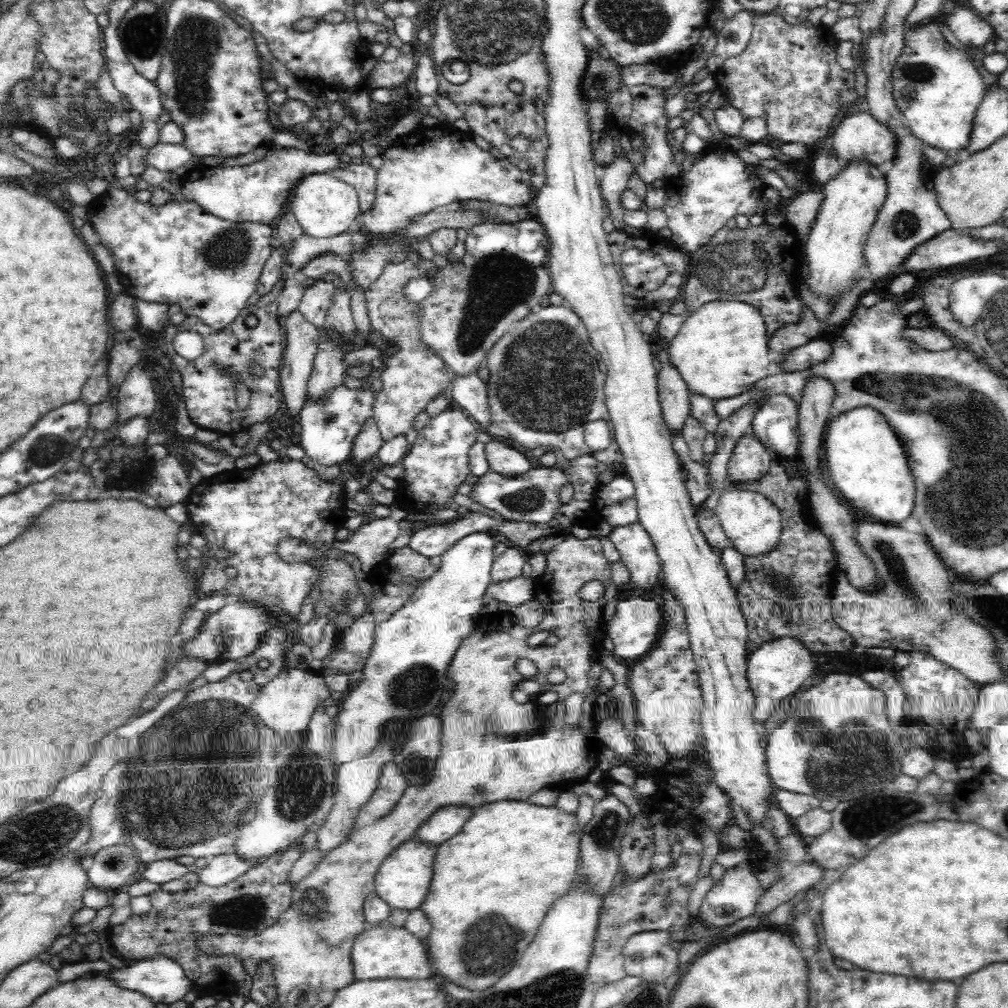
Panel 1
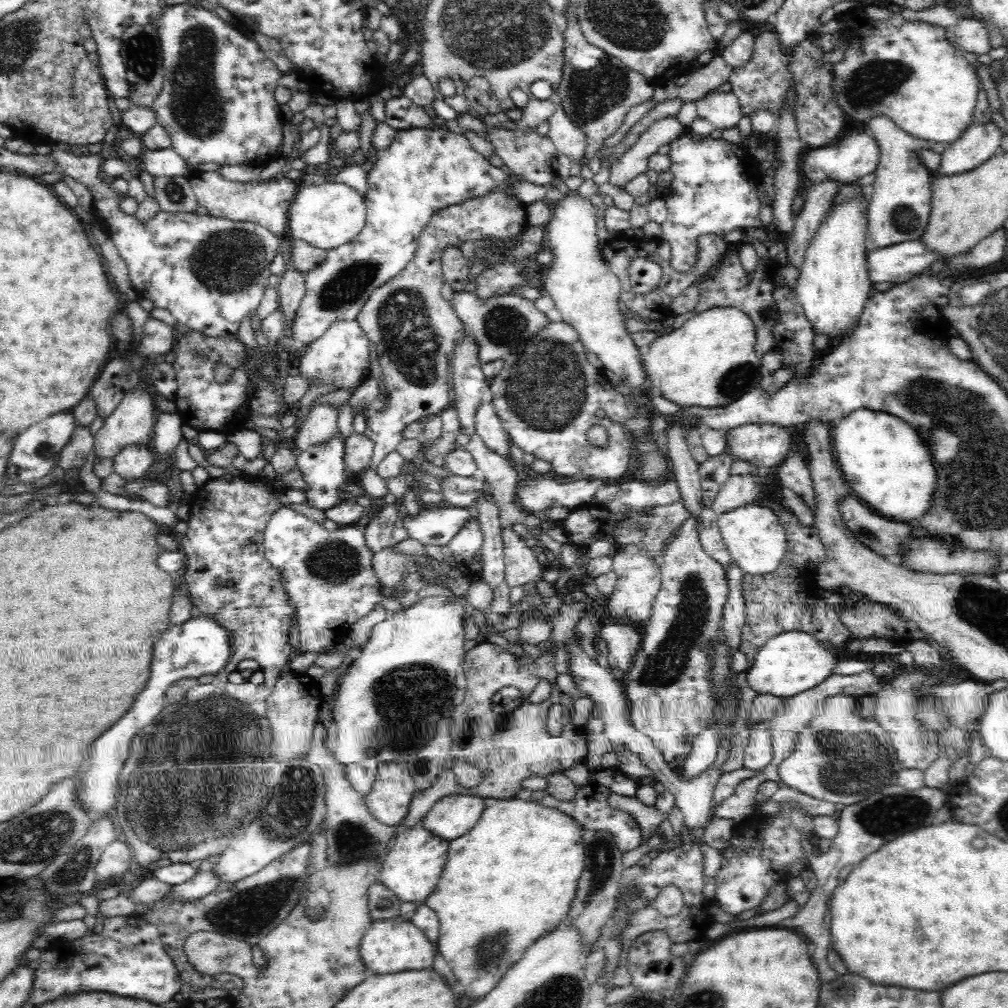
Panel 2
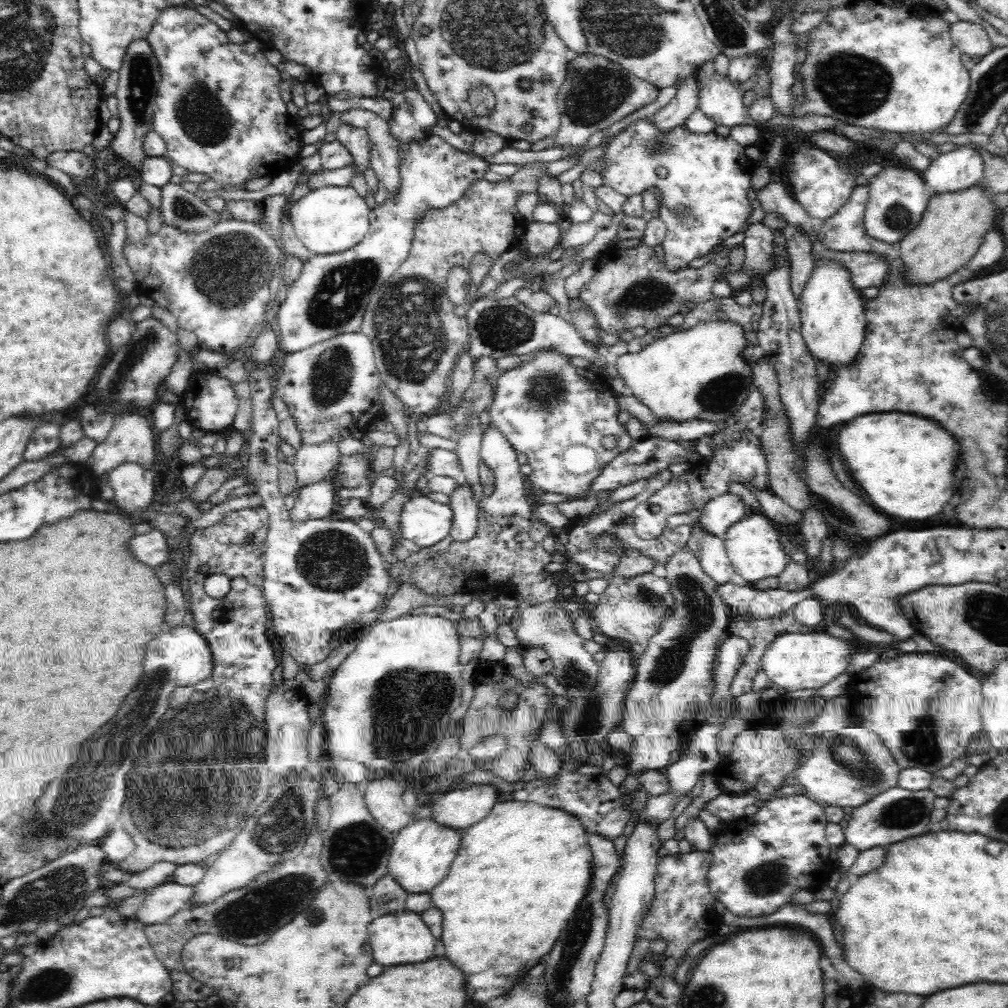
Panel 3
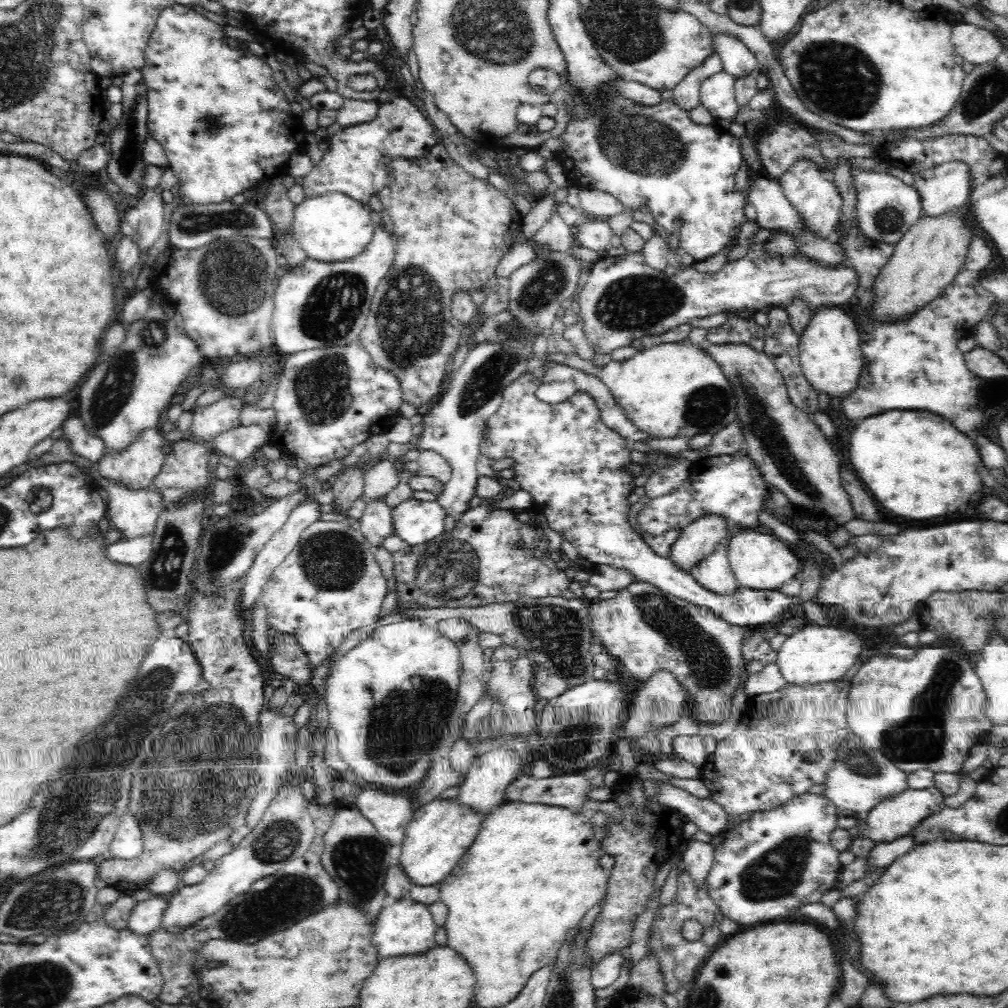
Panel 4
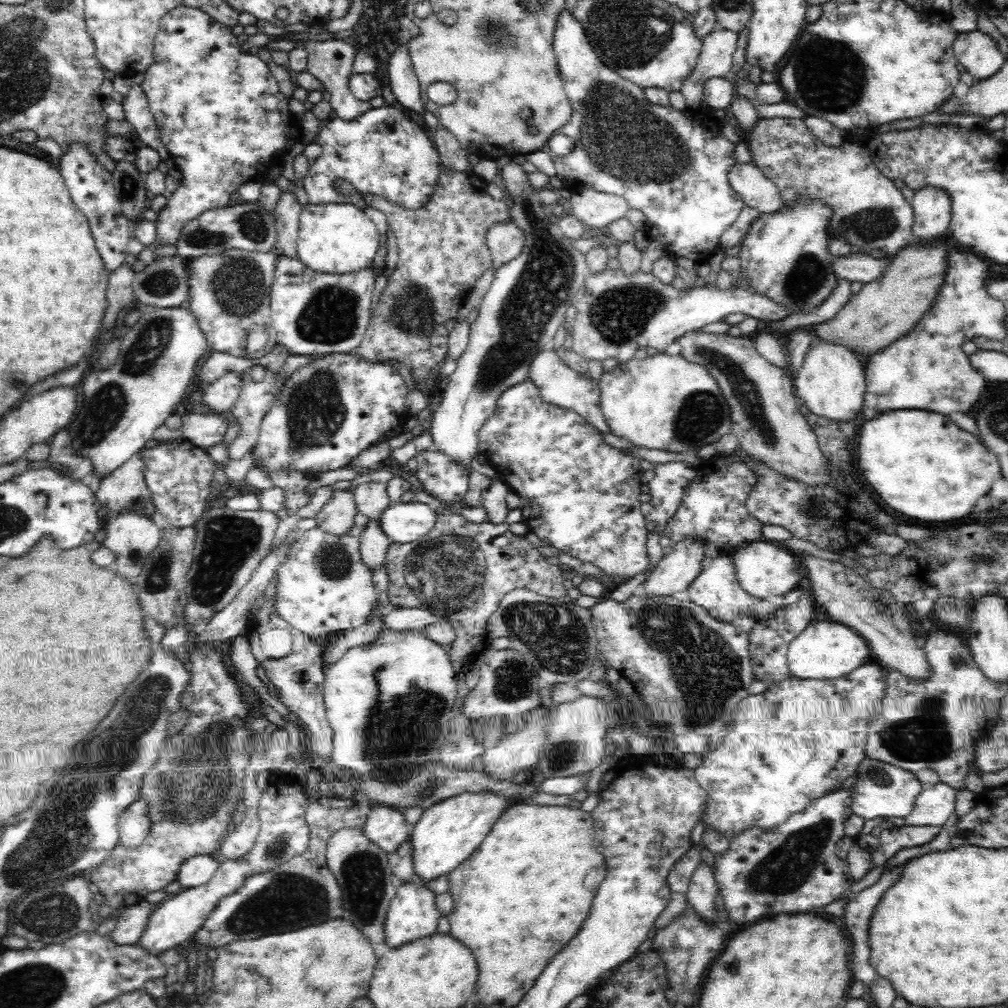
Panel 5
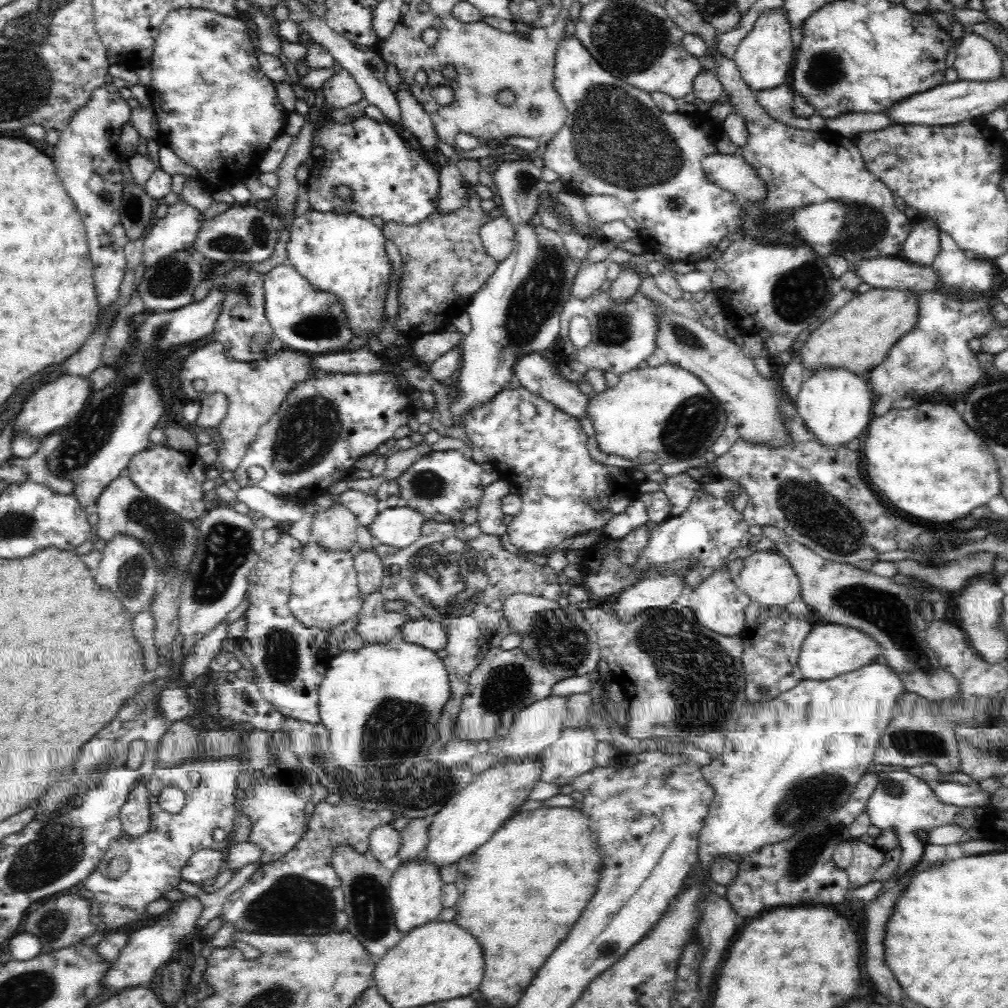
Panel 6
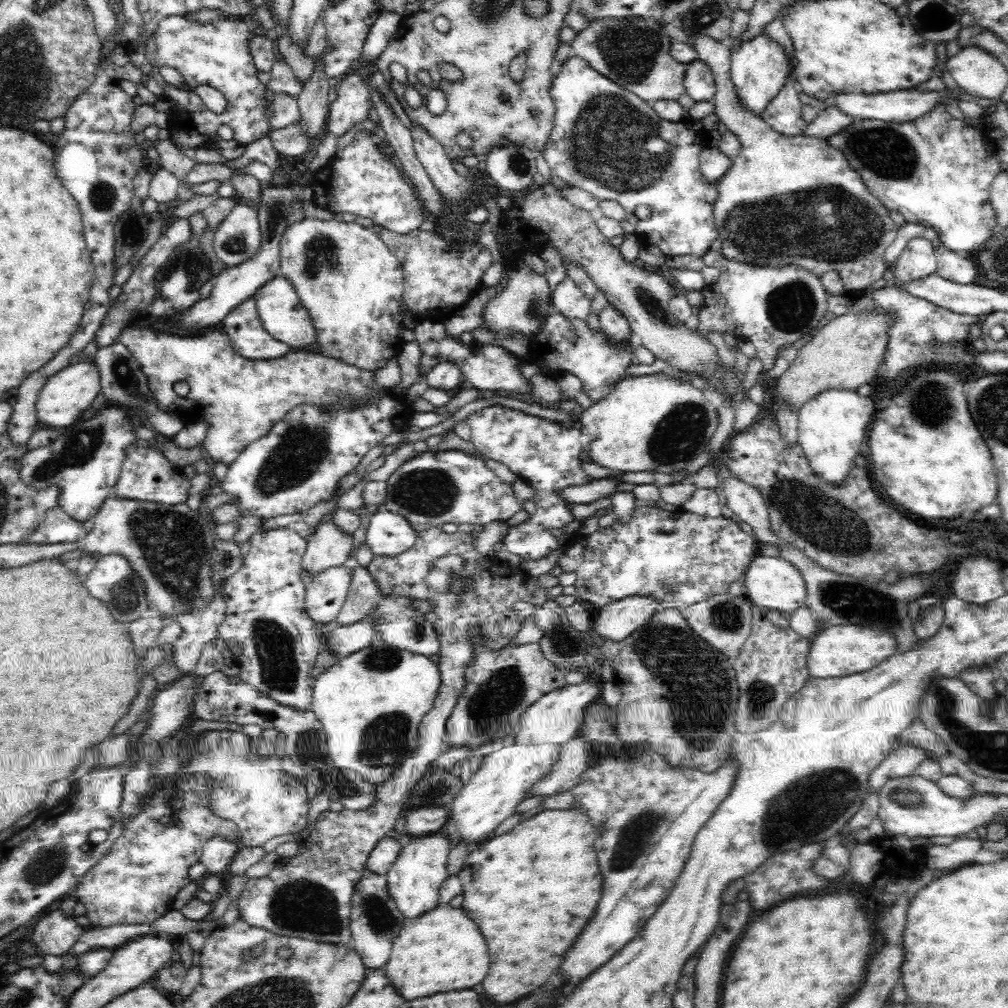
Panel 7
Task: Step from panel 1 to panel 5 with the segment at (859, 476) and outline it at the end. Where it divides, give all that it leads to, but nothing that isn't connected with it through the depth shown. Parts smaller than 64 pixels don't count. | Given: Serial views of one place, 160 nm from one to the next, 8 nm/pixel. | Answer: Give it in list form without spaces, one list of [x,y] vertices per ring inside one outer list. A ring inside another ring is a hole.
[[[896,410],[868,419],[858,436],[858,458],[856,459],[864,480],[874,486],[880,498],[894,510],[928,522],[956,520],[972,512],[976,502],[986,496],[1001,475],[998,457],[992,454],[974,434],[960,430],[950,418],[921,410]]]

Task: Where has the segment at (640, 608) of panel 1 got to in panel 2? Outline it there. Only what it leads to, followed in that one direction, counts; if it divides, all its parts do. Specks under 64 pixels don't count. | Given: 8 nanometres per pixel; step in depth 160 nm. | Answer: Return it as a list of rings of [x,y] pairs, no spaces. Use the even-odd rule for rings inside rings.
[[[604,621],[604,623],[597,628],[597,638],[604,638],[608,645],[607,660],[610,674],[616,680],[620,680],[621,686],[622,680],[634,660],[634,656],[636,656],[641,647],[641,640],[643,639],[642,636],[643,632],[640,631],[640,628],[636,628],[629,622]]]

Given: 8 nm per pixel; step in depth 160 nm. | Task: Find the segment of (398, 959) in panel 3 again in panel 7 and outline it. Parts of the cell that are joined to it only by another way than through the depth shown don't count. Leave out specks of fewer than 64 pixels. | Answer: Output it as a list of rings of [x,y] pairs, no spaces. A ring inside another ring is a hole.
[[[440,830],[417,837],[405,836],[403,840],[404,846],[386,874],[387,883],[396,906],[404,913],[404,918],[416,918],[440,904],[439,890],[449,877],[447,861],[451,851],[450,839]]]

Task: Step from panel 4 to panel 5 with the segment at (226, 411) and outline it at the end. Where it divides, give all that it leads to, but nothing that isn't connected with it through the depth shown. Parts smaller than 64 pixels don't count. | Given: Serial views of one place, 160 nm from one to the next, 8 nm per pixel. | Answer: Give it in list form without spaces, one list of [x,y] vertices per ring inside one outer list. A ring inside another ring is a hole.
[[[209,408],[208,412],[208,414],[187,412],[182,415],[183,440],[190,441],[194,446],[202,449],[210,448],[222,440],[228,428],[228,419],[223,414],[211,412]]]

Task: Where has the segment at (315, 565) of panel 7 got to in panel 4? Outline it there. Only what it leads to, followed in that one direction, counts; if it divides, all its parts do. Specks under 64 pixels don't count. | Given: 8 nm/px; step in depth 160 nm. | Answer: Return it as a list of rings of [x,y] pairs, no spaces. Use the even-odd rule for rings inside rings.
[[[344,467],[332,480],[333,505],[340,514],[350,510],[355,500],[363,495],[363,472],[357,467]]]

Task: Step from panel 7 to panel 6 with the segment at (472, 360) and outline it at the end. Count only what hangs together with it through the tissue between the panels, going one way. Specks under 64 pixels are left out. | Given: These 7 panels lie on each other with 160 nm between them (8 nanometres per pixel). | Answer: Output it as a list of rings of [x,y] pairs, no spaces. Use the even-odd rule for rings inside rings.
[[[542,352],[530,353],[519,358],[513,373],[520,387],[532,395],[553,403],[566,414],[580,419],[587,416],[589,396],[582,393],[579,385],[566,380]]]

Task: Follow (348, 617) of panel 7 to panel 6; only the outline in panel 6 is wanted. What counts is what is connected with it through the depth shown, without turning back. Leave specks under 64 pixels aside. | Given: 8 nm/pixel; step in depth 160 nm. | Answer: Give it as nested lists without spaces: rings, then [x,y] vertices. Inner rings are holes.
[[[364,550],[358,553],[353,560],[356,569],[358,592],[360,596],[366,599],[368,594],[379,590],[383,580],[382,561],[374,550]]]

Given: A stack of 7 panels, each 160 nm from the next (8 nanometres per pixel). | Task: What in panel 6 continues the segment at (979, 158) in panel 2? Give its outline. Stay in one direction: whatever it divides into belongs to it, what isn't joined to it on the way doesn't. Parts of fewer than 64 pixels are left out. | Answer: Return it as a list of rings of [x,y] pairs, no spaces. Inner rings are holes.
[[[916,217],[899,257],[908,263],[930,266],[940,252],[939,232],[931,218]]]

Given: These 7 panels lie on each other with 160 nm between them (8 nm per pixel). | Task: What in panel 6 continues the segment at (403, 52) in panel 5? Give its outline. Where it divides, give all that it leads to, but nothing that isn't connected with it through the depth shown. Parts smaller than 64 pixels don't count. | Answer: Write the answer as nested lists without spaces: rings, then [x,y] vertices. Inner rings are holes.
[[[403,80],[400,81],[395,95],[403,120],[402,131],[395,129],[387,120],[378,122],[365,115],[344,124],[335,123],[331,119],[318,128],[318,144],[323,151],[318,159],[312,162],[310,176],[305,184],[312,209],[318,212],[332,212],[335,208],[346,208],[348,212],[368,220],[371,220],[372,216],[380,216],[385,223],[397,222],[404,226],[416,226],[436,212],[440,190],[439,169],[426,157],[432,152],[436,154],[438,150],[434,123]],[[336,186],[347,186],[352,190],[353,197],[349,201],[338,197],[332,189]]]

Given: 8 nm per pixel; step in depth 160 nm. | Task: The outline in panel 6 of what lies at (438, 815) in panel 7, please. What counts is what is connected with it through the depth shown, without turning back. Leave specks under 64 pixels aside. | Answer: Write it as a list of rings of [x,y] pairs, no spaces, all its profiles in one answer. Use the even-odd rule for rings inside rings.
[[[433,816],[410,819],[399,832],[402,842],[397,857],[401,864],[408,862],[408,860],[422,858],[426,844],[428,844],[428,826],[432,824],[432,818]]]

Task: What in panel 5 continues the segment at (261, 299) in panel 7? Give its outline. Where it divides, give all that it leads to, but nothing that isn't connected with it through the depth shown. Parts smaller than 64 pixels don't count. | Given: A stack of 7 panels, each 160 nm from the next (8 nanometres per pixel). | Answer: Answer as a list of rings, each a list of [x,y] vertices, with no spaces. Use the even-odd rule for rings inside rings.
[[[279,255],[270,293],[271,324],[276,329],[278,343],[286,347],[290,355],[298,356],[354,352],[364,340],[365,332],[369,328],[368,322],[371,318],[369,310],[375,282],[372,266],[364,271],[346,275],[326,274],[312,271],[298,258]]]

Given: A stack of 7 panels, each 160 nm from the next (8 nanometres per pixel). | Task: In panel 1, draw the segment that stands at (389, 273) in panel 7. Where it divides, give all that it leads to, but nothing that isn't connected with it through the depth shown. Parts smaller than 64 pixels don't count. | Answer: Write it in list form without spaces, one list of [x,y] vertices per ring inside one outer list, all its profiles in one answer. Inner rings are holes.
[[[312,173],[302,178],[292,190],[288,206],[294,213],[303,232],[314,238],[332,238],[346,232],[358,223],[360,216],[359,198],[356,189],[343,180],[326,173]]]

